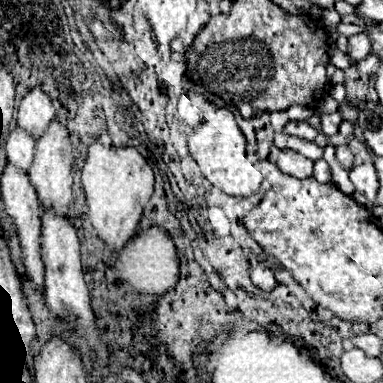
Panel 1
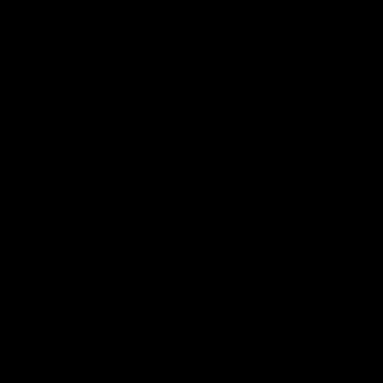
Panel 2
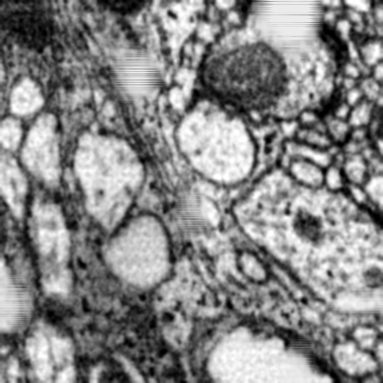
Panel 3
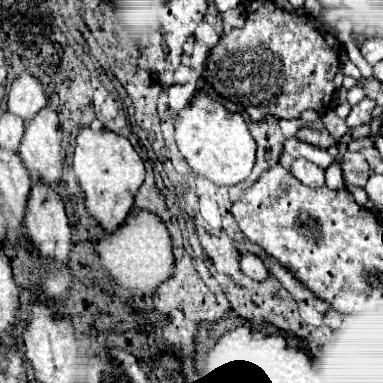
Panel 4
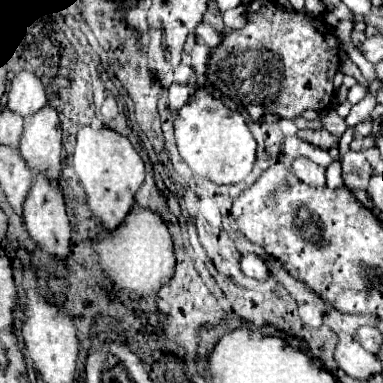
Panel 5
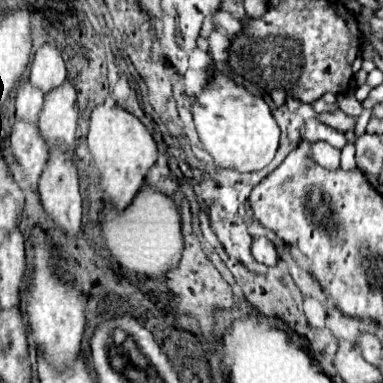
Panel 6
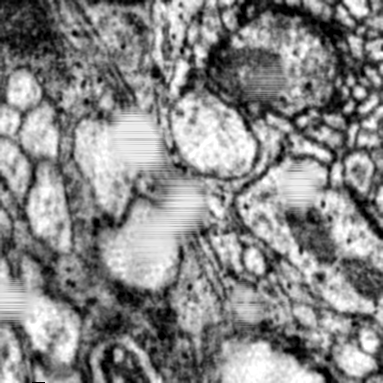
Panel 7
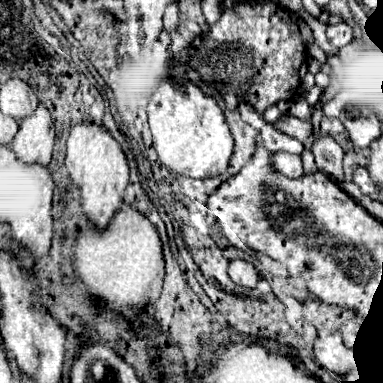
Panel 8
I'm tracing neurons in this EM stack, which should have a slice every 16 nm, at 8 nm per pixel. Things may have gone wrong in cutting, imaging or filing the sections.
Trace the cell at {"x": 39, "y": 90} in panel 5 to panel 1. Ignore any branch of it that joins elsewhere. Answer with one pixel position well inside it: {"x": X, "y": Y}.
{"x": 36, "y": 112}

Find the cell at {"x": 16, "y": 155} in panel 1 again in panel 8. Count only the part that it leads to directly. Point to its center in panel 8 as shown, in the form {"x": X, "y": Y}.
{"x": 3, "y": 130}

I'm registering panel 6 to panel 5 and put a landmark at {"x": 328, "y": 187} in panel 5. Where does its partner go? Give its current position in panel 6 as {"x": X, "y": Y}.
{"x": 341, "y": 169}

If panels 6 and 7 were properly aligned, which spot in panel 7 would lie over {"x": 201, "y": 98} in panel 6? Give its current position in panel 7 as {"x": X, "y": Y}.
{"x": 179, "y": 106}

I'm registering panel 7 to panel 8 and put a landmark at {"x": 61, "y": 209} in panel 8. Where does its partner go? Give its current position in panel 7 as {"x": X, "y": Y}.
{"x": 77, "y": 203}

